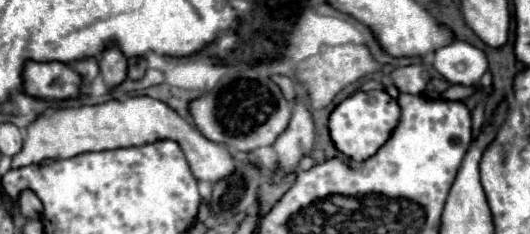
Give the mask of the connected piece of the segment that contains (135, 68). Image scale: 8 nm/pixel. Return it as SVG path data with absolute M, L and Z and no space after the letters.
M130 57L128 59L128 77L140 79L146 71L146 59L144 57Z

